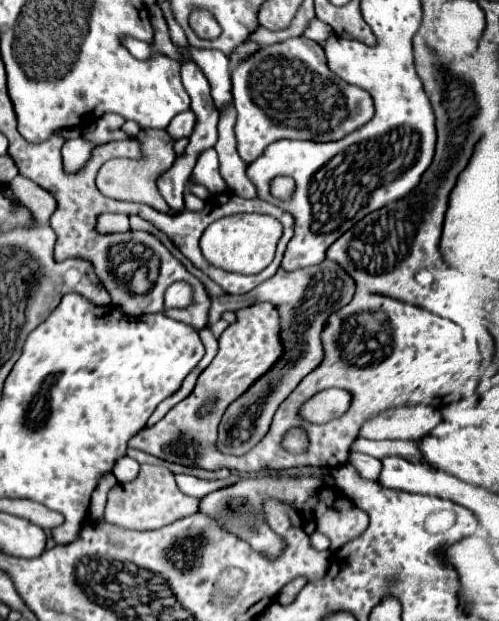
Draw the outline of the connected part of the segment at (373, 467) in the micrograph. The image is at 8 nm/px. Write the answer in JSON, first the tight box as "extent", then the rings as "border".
{"extent":[348,451,382,481],"border":[[[352,451],[348,463],[356,467],[356,471],[358,471],[358,475],[360,475],[362,479],[372,479],[372,481],[374,481],[374,479],[380,475],[380,465],[382,465],[382,463],[380,463],[380,459],[376,459],[376,457],[370,457],[370,455]]]}

